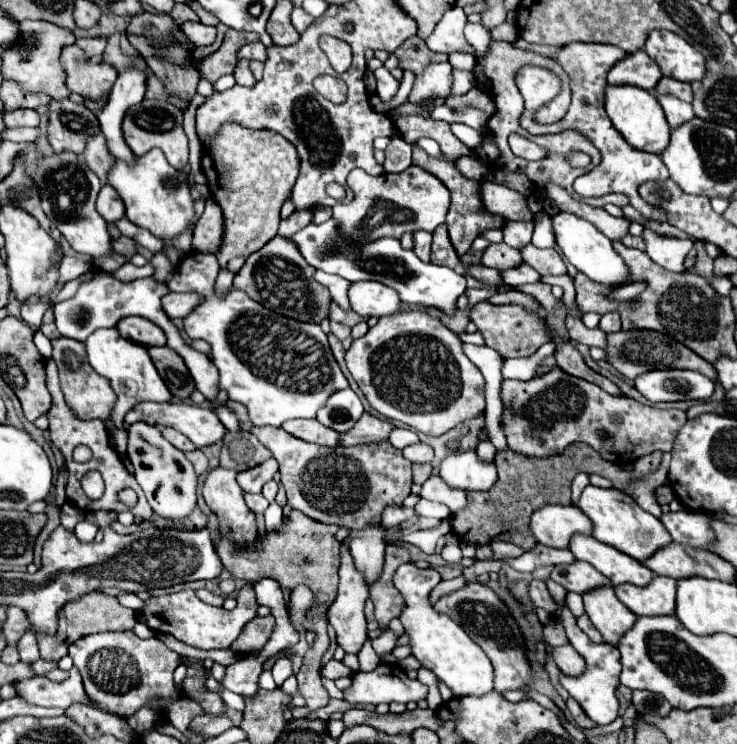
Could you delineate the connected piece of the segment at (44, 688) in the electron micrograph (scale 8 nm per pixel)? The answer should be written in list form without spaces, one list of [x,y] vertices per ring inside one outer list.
[[[75,666],[69,670],[69,678],[63,682],[51,682],[43,676],[37,676],[31,680],[15,682],[15,688],[17,688],[17,696],[37,706],[69,708],[71,704],[85,704],[97,708],[89,700],[87,692],[83,692],[83,682]]]

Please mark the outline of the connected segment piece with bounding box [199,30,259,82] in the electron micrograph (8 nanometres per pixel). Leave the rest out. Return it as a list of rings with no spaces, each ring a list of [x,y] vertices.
[[[229,30],[225,34],[225,40],[221,44],[221,48],[207,56],[201,64],[201,76],[207,78],[209,82],[215,82],[219,76],[225,74],[233,74],[235,64],[237,64],[237,52],[241,46],[249,44],[249,42],[257,42],[259,36],[255,32],[241,32],[241,30]]]

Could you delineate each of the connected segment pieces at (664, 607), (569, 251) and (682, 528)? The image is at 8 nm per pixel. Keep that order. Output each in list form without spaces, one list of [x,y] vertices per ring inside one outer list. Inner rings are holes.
[[[655,576],[647,586],[619,584],[615,586],[617,598],[637,616],[663,616],[673,614],[675,604],[675,580]]]
[[[559,212],[551,216],[553,222],[553,232],[555,232],[555,242],[559,250],[567,256],[567,260],[583,274],[587,274],[591,280],[615,286],[615,284],[625,284],[629,280],[629,268],[625,262],[621,262],[621,256],[613,250],[613,244],[609,238],[605,238],[591,222],[583,220],[577,214],[571,212]]]
[[[665,512],[661,514],[661,524],[671,534],[673,542],[689,544],[695,548],[707,548],[713,542],[713,530],[709,526],[709,514],[701,512]]]

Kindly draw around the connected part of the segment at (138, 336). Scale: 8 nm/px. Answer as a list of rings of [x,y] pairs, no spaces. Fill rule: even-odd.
[[[129,316],[129,318],[121,318],[115,326],[119,330],[119,334],[123,338],[131,338],[137,344],[143,346],[165,346],[165,334],[159,326],[155,326],[153,322],[139,318],[139,316]]]

